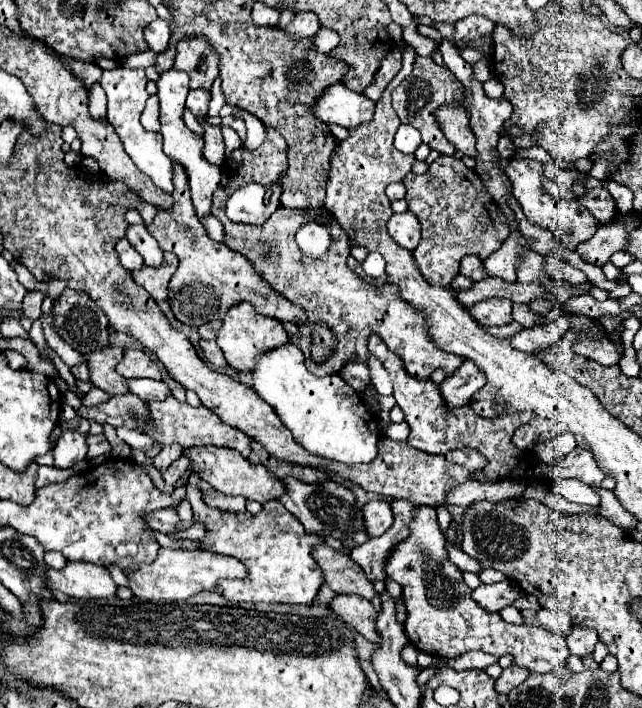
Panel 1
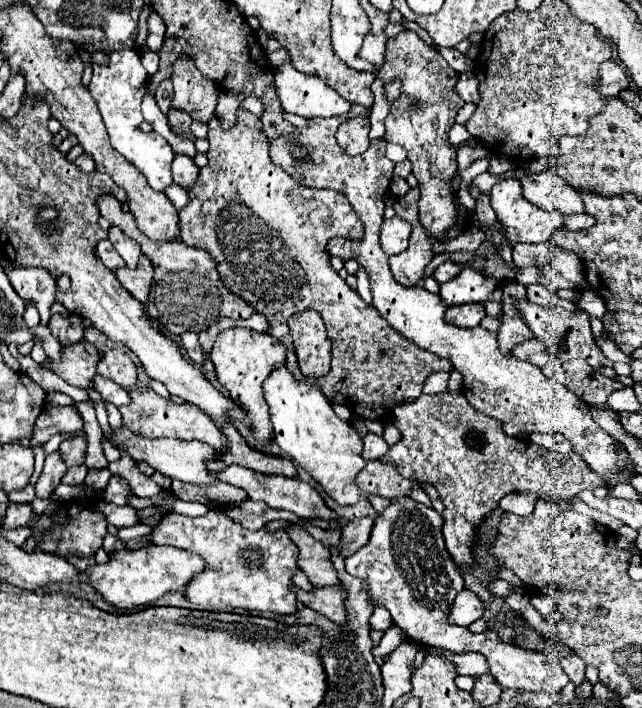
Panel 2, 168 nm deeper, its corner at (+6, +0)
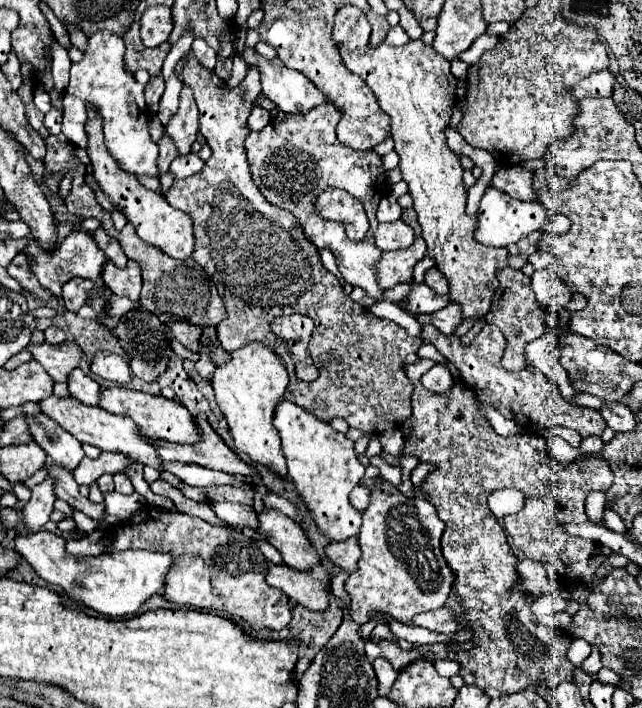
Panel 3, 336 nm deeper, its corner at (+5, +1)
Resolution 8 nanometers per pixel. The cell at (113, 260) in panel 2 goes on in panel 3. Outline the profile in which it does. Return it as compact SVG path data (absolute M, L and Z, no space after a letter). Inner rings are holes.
M73 231L71 235L67 235L59 245L57 249L47 255L47 253L41 253L41 249L37 249L35 241L27 243L25 249L21 249L21 253L27 255L27 263L29 263L29 269L31 273L37 277L37 281L49 289L51 293L55 293L55 297L61 295L61 287L73 279L73 277L85 277L85 279L91 279L95 283L101 283L101 265L107 261L107 257L101 253L101 249L97 249L97 245L93 245L93 237L87 235L87 233L81 233L81 231Z

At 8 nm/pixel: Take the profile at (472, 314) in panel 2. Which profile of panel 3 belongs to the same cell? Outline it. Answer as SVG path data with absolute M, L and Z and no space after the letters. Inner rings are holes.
M449 303L435 313L419 315L417 321L421 325L433 325L437 331L441 331L445 335L451 335L457 329L457 325L461 323L461 309L457 309L457 305L453 305L453 303Z

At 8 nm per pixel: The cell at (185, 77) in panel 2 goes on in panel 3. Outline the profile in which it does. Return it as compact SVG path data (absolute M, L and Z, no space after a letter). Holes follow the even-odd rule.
M183 87L179 111L171 117L167 125L167 133L177 147L177 157L191 153L191 145L197 139L197 105L193 105L193 93Z

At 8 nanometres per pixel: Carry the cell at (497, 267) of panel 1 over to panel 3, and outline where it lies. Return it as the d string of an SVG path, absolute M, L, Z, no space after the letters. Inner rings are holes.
M411 283L411 293L405 297L405 309L409 313L433 313L447 305L449 297L433 293L425 283Z

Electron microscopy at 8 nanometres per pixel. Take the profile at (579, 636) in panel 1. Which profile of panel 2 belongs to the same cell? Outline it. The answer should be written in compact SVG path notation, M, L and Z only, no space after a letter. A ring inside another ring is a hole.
M570 650L570 652L568 652L560 662L562 662L564 672L570 676L570 680L578 686L578 684L584 680L584 670L586 670L584 660L582 660L578 654L574 654L574 652Z

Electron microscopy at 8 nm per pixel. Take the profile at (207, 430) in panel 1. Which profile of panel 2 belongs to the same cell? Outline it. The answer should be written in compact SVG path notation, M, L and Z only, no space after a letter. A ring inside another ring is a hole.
M134 388L132 392L132 402L128 406L120 406L120 414L124 418L126 430L146 436L146 438L176 438L176 440L200 440L210 446L214 446L218 452L228 450L228 440L222 434L220 426L208 418L204 412L200 412L192 404L176 404L170 398L162 398L156 394L152 388Z

